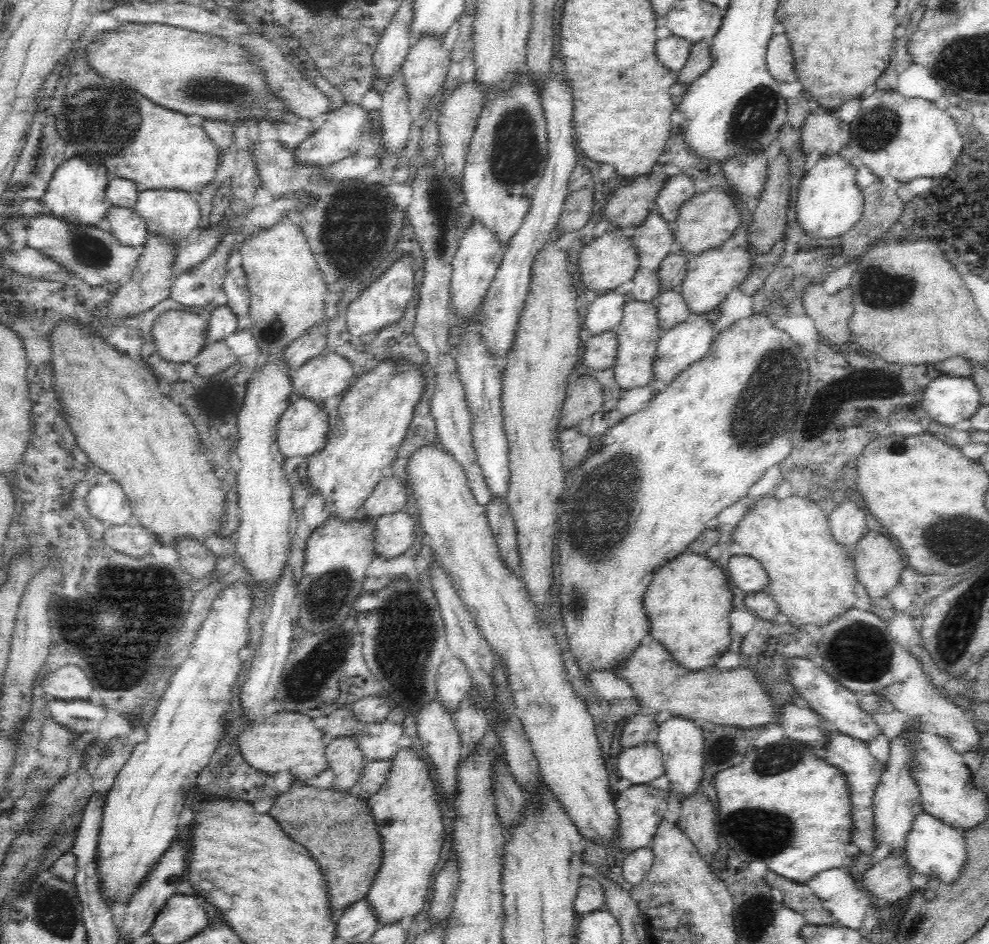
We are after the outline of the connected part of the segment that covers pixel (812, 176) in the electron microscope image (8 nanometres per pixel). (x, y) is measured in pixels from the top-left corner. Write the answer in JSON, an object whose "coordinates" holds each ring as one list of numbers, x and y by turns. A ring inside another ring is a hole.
{"coordinates":[[838,153,832,156,823,156,816,162,811,171,799,184,796,198,795,215,800,223,800,229,808,237,838,238,847,233,862,216,862,193,854,182,856,169,849,165]]}

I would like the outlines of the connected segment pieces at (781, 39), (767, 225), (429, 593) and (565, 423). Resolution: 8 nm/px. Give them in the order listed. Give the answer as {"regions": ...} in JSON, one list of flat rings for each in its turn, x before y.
{"regions":[[[777,22,773,26,774,36,767,46,766,64,770,74,776,82,796,82,794,71,794,57,790,49,790,41,786,37,783,25]],[[784,153,769,162,767,179,761,198,756,202,753,220,748,228,748,247,760,254,768,254,774,244,783,238,787,227,786,210,788,208,788,164]],[[396,578,396,580,392,580,386,588,382,588,382,590,376,590,376,592,364,592,364,594,358,598,358,602,356,602,356,612,358,612,358,624,360,624,360,630,362,630,362,656,364,656,366,666,368,666,368,669,370,669,370,672,374,674,376,679,380,681,380,685,384,687,385,699,392,704,395,708,395,712,404,712,404,714,409,713,415,719,415,722,417,722,419,710,423,709,437,696,437,670,449,653,449,645,445,633,443,618,441,617,441,610,437,598,435,597,435,592,432,590,432,586,428,587,423,583,420,584,420,580]],[[590,374,578,377,576,382,568,383,560,412,558,431,578,428,583,420,598,412,602,404,601,385]]]}

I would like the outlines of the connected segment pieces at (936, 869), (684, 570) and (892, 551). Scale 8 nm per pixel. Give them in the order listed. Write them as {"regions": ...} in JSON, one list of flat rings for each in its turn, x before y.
{"regions":[[[922,811,916,814,912,821,903,855,910,868,924,874,929,879,938,878,946,883,956,881,964,869,966,858,963,832]],[[706,528,688,544,686,553,660,567,642,600,648,614,649,636,662,645,678,665,690,671,715,665,731,644,731,586,725,571,705,555,717,542,718,530]],[[866,532,855,548,854,569,857,581,872,601,887,597,904,570,902,552,876,532]]]}

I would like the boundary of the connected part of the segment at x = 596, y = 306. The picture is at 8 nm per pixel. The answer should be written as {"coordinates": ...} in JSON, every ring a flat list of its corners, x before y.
{"coordinates":[[615,291,597,296,587,308,582,327,590,336,598,336,603,332,615,332,622,318,622,306,626,298]]}

